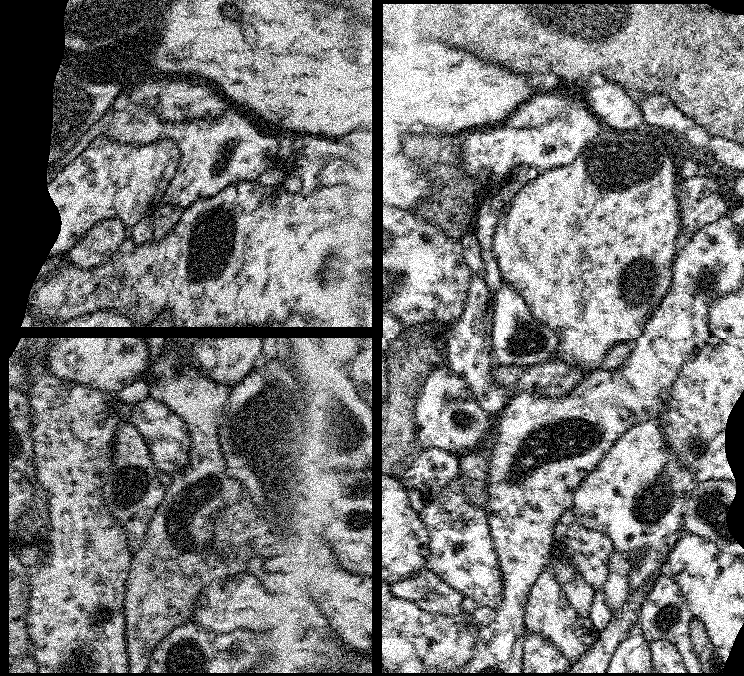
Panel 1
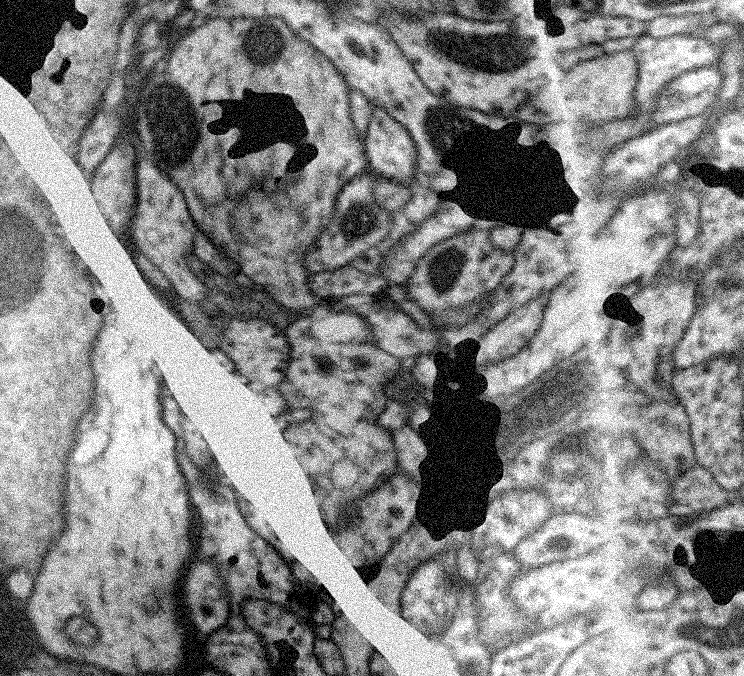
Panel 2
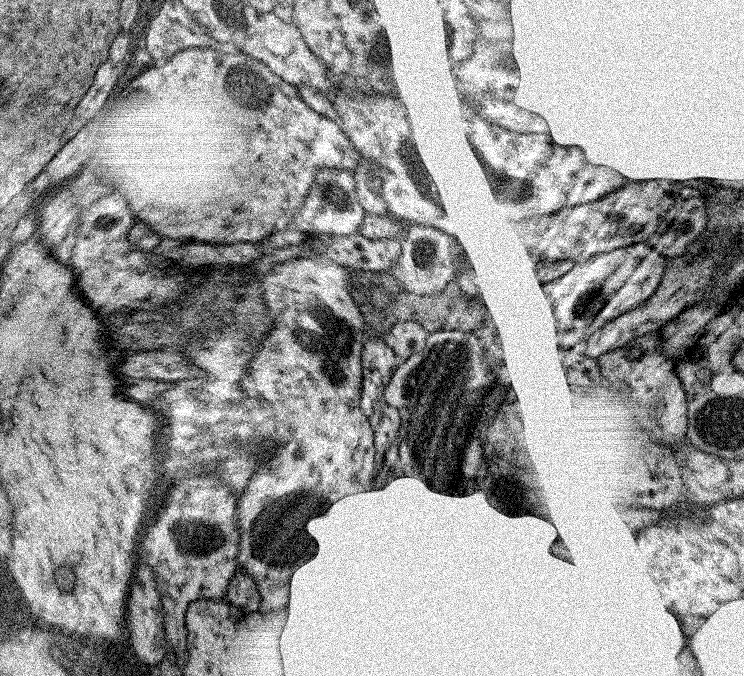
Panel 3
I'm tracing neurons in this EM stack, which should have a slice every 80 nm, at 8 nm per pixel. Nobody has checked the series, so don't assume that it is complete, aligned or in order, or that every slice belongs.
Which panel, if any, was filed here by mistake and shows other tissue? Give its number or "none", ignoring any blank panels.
none

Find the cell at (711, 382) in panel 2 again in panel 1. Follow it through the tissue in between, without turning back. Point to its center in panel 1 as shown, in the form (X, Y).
(189, 662)

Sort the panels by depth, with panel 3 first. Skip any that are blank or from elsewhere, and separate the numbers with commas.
3, 1, 2

